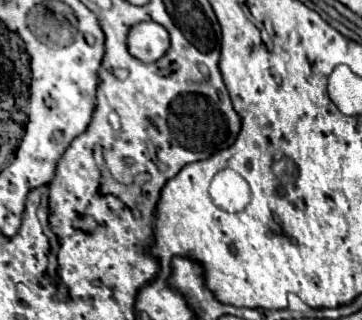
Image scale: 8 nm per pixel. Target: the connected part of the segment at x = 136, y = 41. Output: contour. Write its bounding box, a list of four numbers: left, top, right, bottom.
[128,21,170,63]

